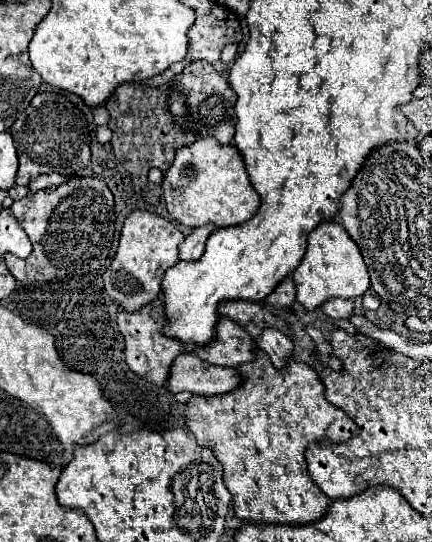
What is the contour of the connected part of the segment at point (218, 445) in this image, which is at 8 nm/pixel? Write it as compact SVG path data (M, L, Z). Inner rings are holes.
M256 350L256 358L248 364L242 364L238 366L238 372L242 374L242 384L232 390L230 394L226 396L212 396L212 398L204 398L204 396L192 396L190 402L186 404L186 426L188 430L194 434L196 442L200 446L206 446L214 452L216 460L222 464L224 468L224 484L226 488L230 490L232 494L232 506L234 506L234 516L240 518L240 520L246 520L246 522L264 522L264 524L290 524L290 526L304 526L304 524L310 524L310 522L316 522L322 518L322 514L326 514L326 508L330 504L330 500L326 496L322 496L322 492L318 490L318 486L314 486L312 478L308 476L308 468L306 468L306 458L304 458L304 452L306 452L306 446L310 442L322 442L322 444L330 444L330 442L344 442L346 436L348 436L348 428L354 428L354 422L336 406L332 406L330 402L326 402L324 398L324 386L322 382L318 380L316 372L306 366L304 362L296 362L294 358L288 360L286 368L282 370L276 370L272 366L272 362L268 360L268 356L260 356L260 350Z

